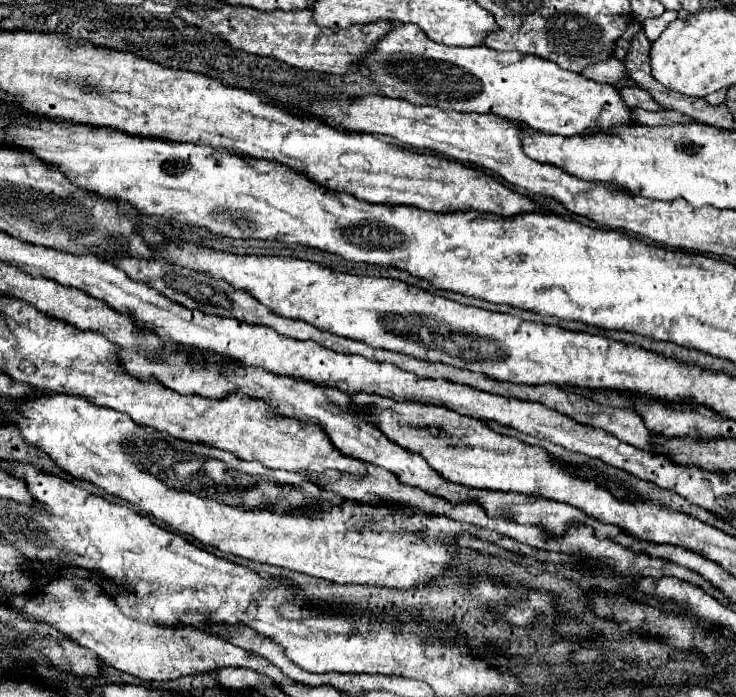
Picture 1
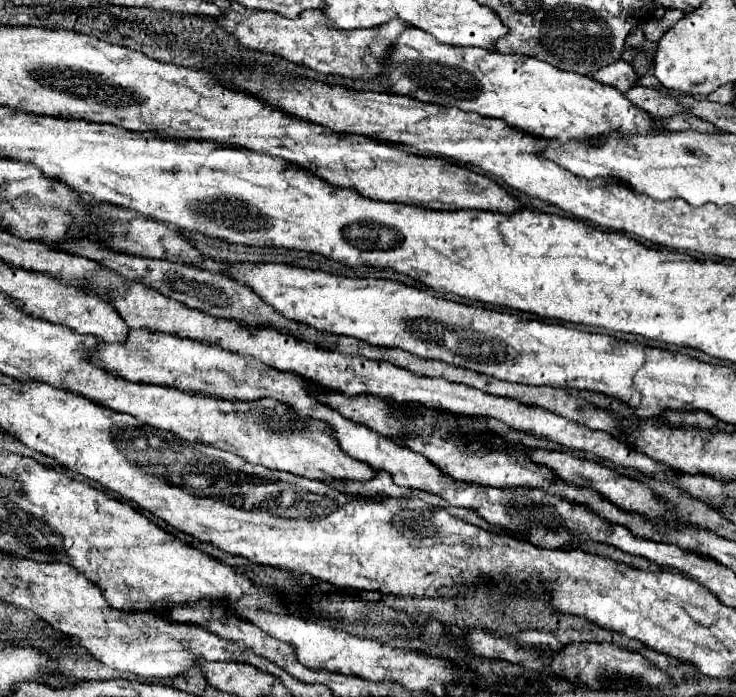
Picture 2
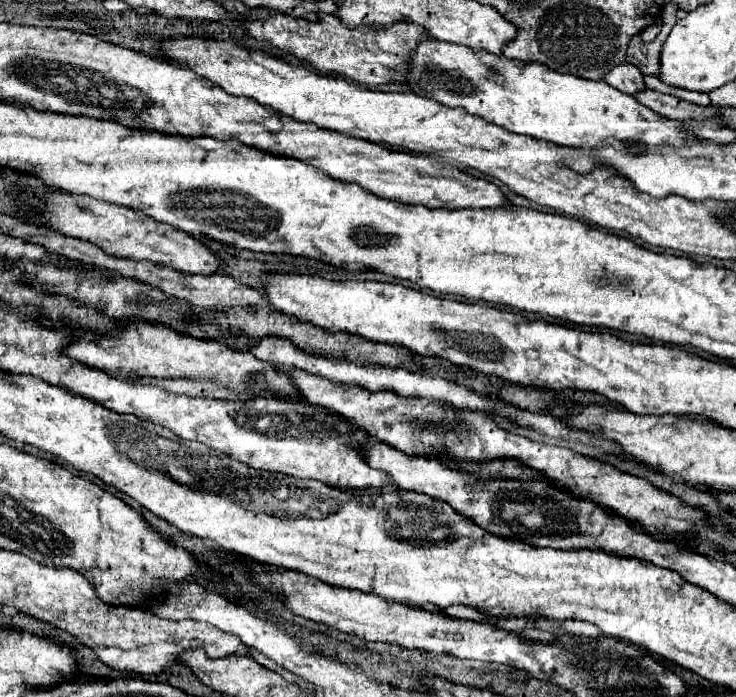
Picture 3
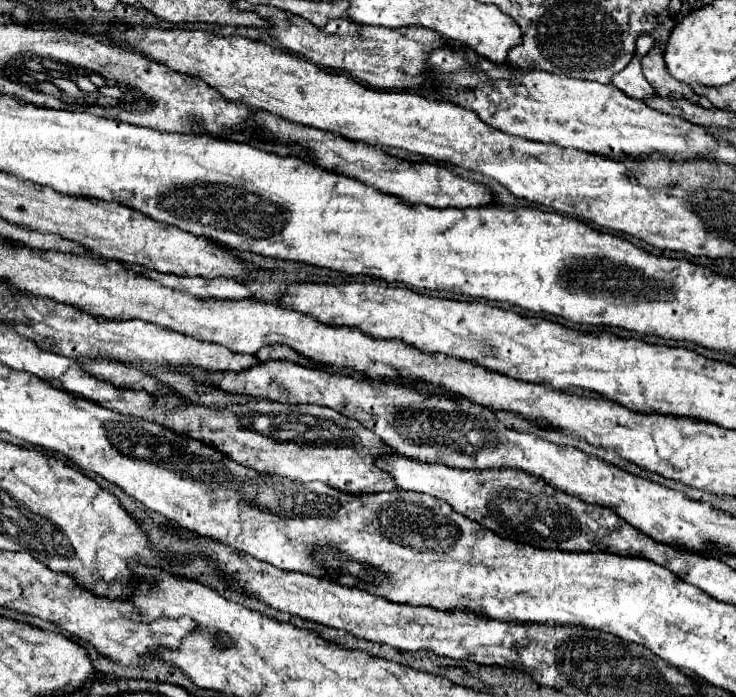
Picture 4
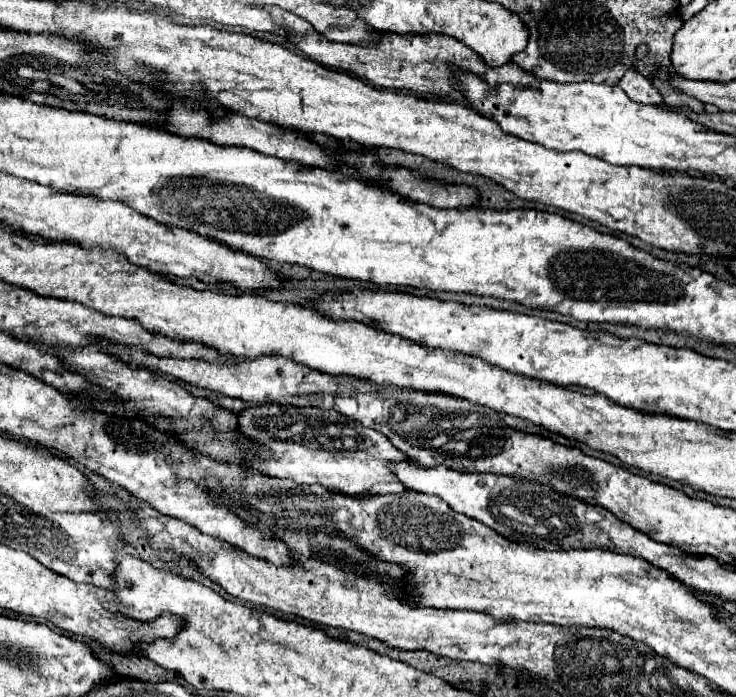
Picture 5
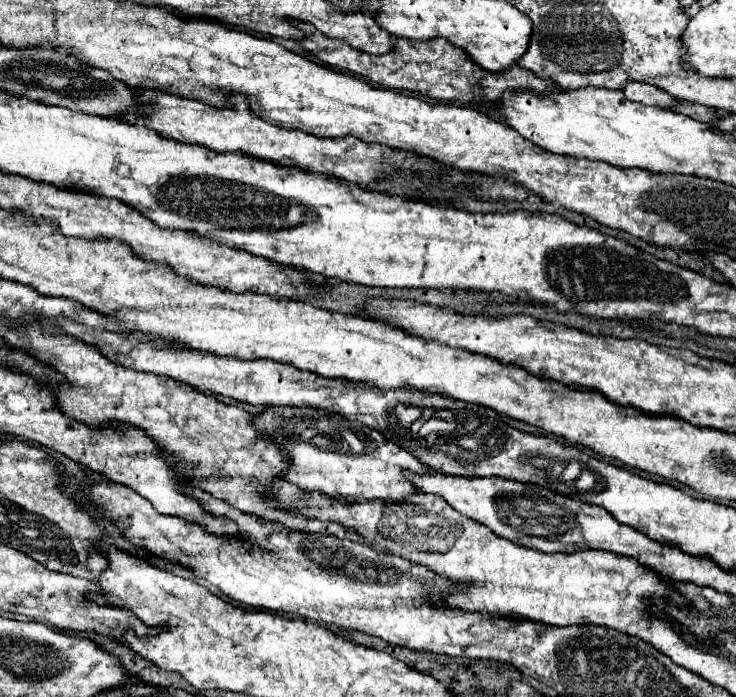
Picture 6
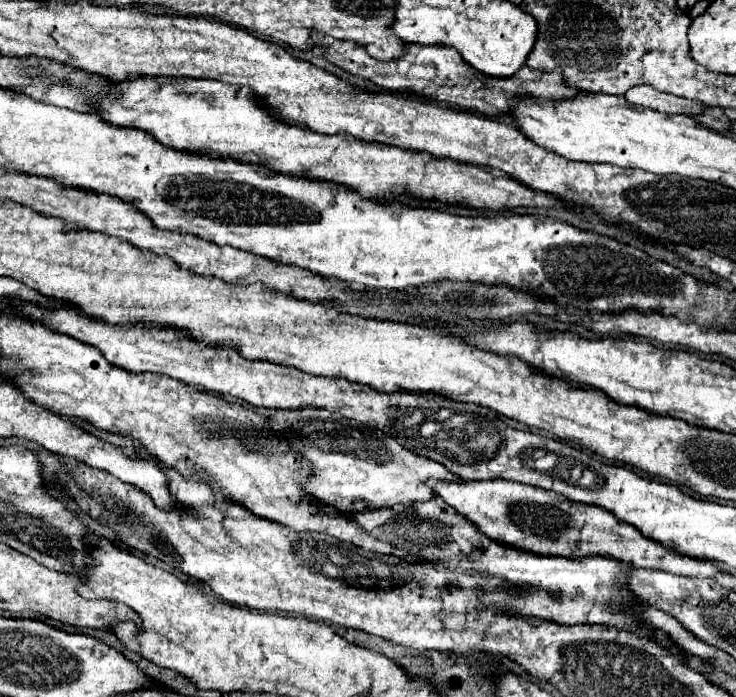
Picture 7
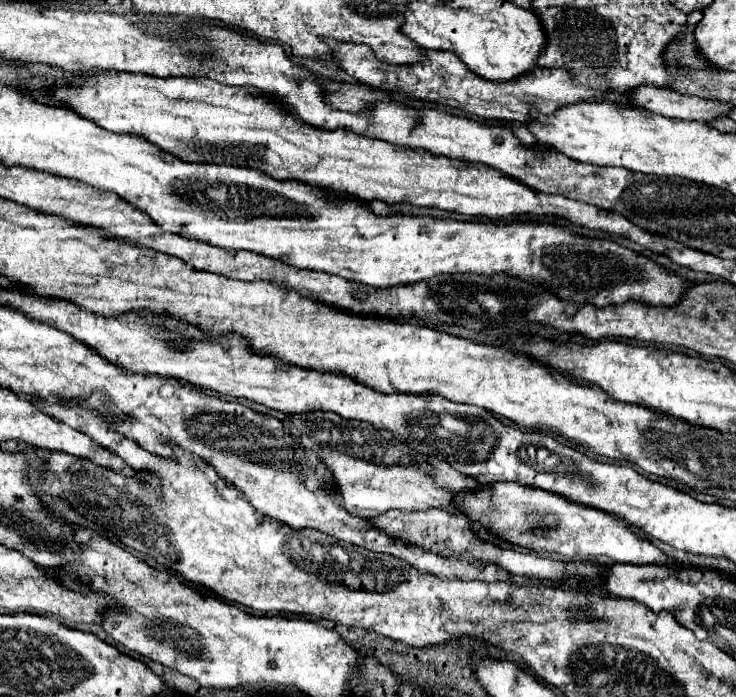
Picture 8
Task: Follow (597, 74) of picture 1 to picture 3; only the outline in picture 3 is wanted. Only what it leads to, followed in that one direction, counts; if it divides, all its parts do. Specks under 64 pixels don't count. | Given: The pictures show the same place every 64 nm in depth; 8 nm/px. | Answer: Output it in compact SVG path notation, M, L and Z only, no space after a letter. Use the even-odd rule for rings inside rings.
M620 64L620 66L612 68L610 72L604 74L602 80L608 82L610 86L614 86L616 90L624 92L624 94L636 94L636 92L644 90L642 72L632 64Z

